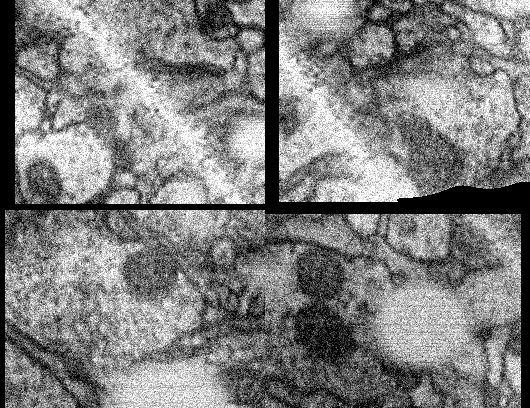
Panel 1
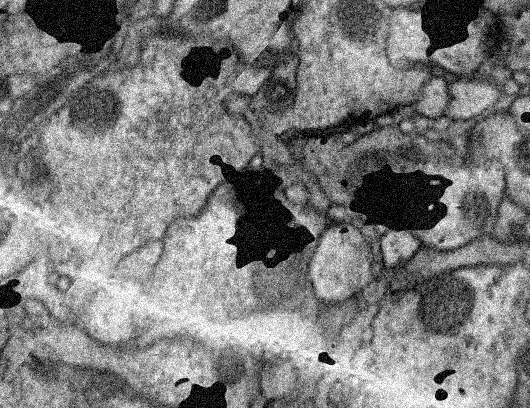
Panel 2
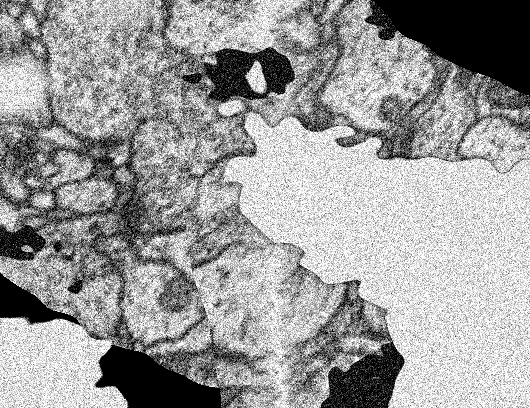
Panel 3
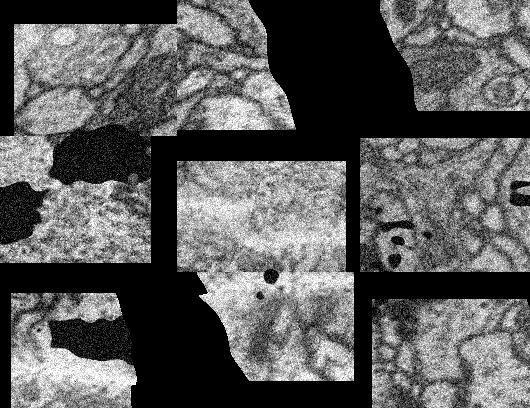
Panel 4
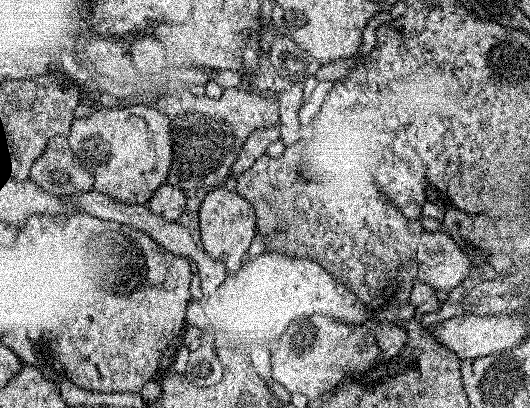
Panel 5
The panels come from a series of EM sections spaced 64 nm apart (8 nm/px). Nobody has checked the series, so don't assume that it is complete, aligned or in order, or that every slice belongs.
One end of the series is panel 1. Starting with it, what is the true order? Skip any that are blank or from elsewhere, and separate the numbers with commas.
1, 2, 5, 4, 3

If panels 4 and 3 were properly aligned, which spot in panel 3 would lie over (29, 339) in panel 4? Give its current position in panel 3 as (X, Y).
(314, 110)

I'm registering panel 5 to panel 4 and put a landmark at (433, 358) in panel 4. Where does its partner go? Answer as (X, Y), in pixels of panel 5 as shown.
(189, 47)

